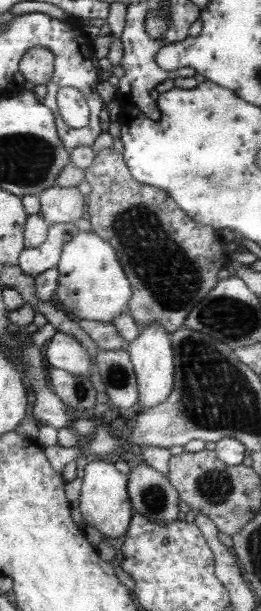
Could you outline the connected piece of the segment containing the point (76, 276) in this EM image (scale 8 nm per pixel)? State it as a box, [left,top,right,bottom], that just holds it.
[57,231,133,323]

